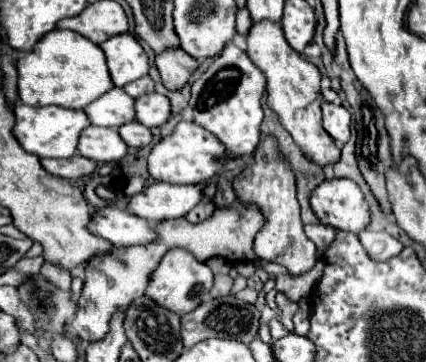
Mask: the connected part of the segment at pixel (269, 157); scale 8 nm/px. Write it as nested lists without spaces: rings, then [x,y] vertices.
[[[274,138],[260,140],[258,150],[254,154],[254,166],[246,168],[234,180],[234,192],[240,204],[256,204],[266,220],[266,224],[262,226],[262,230],[256,234],[254,240],[256,256],[264,262],[282,264],[290,276],[300,276],[304,272],[310,272],[318,260],[316,246],[312,240],[308,240],[308,236],[302,230],[300,206],[296,200],[296,184],[292,178],[292,170],[288,170],[288,164],[280,158]]]

